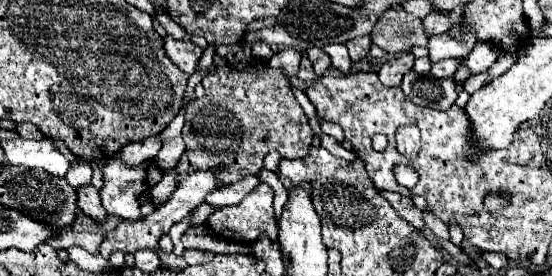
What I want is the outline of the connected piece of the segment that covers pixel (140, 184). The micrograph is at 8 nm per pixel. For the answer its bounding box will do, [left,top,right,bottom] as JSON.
[102,160,162,220]

